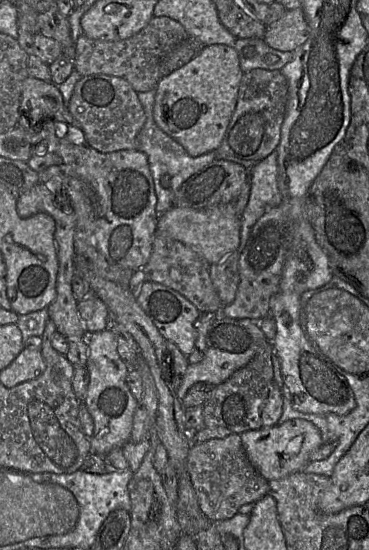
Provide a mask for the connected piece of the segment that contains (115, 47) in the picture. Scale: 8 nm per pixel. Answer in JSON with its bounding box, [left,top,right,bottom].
[74,16,189,92]

